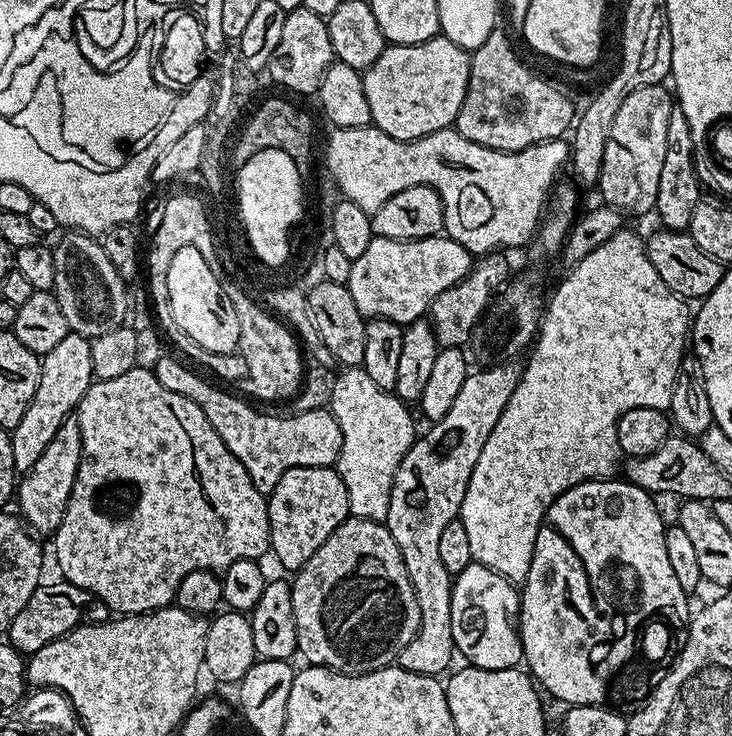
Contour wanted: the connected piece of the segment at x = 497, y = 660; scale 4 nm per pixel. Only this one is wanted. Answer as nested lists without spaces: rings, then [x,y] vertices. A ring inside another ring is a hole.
[[[473,563],[466,570],[455,573],[452,581],[450,598],[450,630],[454,634],[456,651],[474,668],[515,668],[523,661],[524,651],[520,641],[518,613],[520,611],[521,593],[517,585],[511,584],[506,577],[490,570],[486,566]]]

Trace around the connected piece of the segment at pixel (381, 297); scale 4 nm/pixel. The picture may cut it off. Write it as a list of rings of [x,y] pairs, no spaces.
[[[447,234],[421,240],[395,240],[373,236],[366,251],[358,254],[350,266],[347,282],[354,306],[366,318],[392,320],[407,326],[421,319],[431,309],[442,290],[450,290],[471,270],[473,253]]]

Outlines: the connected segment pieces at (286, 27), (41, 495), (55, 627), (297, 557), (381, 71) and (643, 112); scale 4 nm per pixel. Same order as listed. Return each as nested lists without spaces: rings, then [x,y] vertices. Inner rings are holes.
[[[301,6],[288,12],[286,22],[282,25],[282,39],[274,49],[266,72],[267,75],[272,75],[274,83],[281,84],[292,92],[315,93],[320,87],[326,70],[333,62],[327,19],[314,14],[314,10]]]
[[[75,415],[67,416],[62,426],[58,426],[54,438],[50,438],[46,450],[42,450],[38,462],[34,462],[34,466],[30,466],[30,470],[19,477],[14,493],[15,503],[20,503],[19,515],[33,533],[51,537],[58,530],[66,514],[68,499],[74,490],[74,478],[83,457],[80,424]]]
[[[67,582],[60,584],[41,583],[39,588],[30,594],[30,602],[14,614],[6,633],[7,643],[22,654],[31,654],[42,650],[50,642],[62,638],[67,632],[73,632],[82,624],[102,624],[109,619],[108,608],[96,596],[86,590]]]
[[[335,467],[286,470],[286,474],[282,474],[282,478],[278,478],[278,486],[274,486],[274,490],[266,499],[268,521],[270,522],[268,543],[271,555],[276,555],[277,562],[282,567],[289,568],[289,573],[292,574],[299,572],[302,566],[306,566],[306,562],[310,562],[310,558],[314,558],[314,550],[318,550],[318,546],[322,546],[322,542],[326,542],[326,538],[330,538],[330,534],[334,534],[338,530],[338,526],[342,526],[342,522],[349,519],[350,516],[346,486]]]
[[[443,34],[417,44],[388,44],[382,50],[378,62],[374,62],[374,66],[370,66],[362,74],[366,100],[370,102],[372,124],[390,134],[390,138],[399,140],[417,140],[426,134],[453,127],[458,110],[466,98],[471,65],[469,49],[450,42],[450,38]]]
[[[664,84],[642,86],[630,94],[622,102],[618,114],[614,117],[614,126],[608,131],[606,154],[602,154],[602,174],[598,191],[605,205],[616,208],[622,214],[628,212],[649,212],[656,207],[658,198],[658,178],[662,178],[662,162],[666,158],[666,130],[670,123],[670,114],[674,107],[674,96],[667,92]]]

